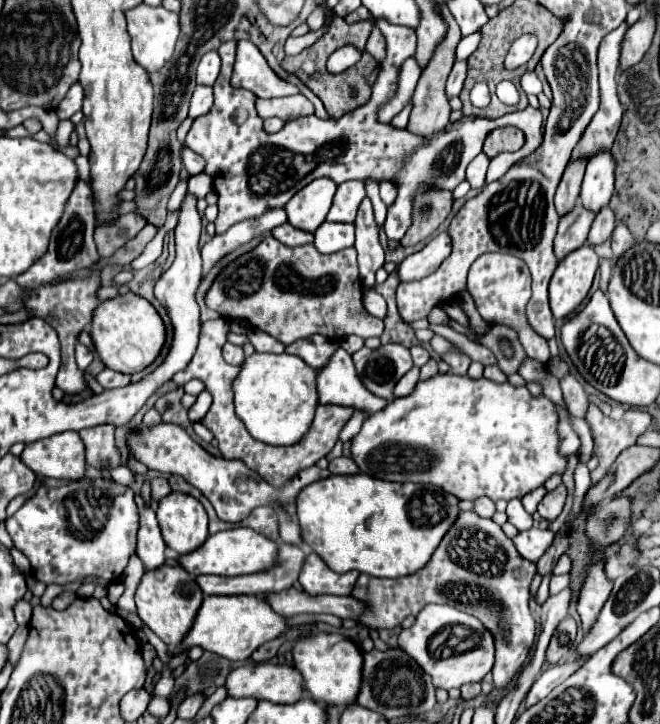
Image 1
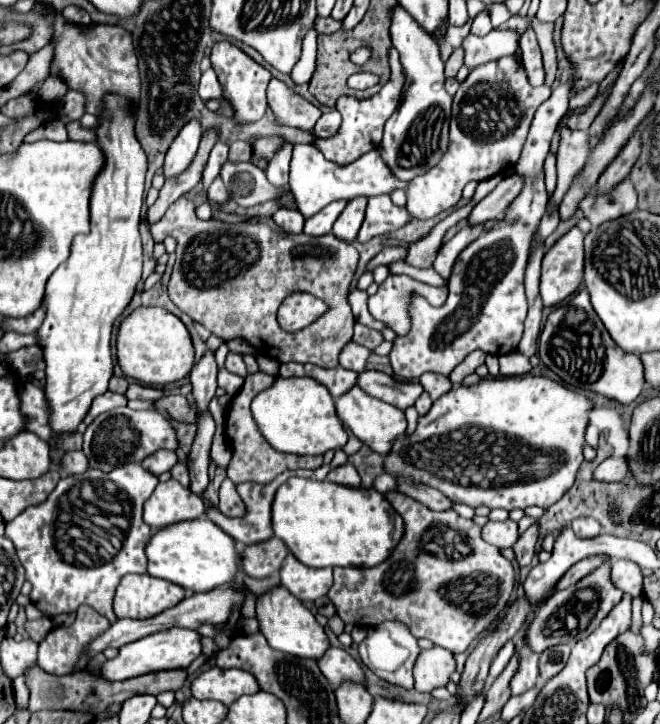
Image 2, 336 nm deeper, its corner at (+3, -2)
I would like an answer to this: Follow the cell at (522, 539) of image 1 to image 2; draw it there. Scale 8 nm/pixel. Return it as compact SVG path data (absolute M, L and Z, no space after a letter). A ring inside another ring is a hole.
M510 519L506 521L488 521L482 527L482 539L494 547L512 547L518 541L518 525Z

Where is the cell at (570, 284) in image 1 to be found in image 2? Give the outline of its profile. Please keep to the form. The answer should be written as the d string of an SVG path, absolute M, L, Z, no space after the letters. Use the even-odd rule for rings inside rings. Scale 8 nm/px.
M572 227L544 253L540 293L546 307L562 303L580 287L584 275L582 241L584 233Z

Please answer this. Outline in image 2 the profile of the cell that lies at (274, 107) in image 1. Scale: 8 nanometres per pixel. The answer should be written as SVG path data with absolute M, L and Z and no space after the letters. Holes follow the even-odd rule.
M332 109L330 113L324 113L324 115L318 119L318 123L316 123L316 127L314 127L314 133L316 133L318 137L328 139L328 137L336 135L336 131L340 129L340 123L342 123L340 113L338 113L336 109Z

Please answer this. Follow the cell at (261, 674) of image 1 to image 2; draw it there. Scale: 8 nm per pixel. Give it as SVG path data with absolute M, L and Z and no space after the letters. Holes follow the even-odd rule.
M212 667L208 671L202 671L192 681L192 695L196 699L214 699L224 705L230 705L238 697L256 691L260 691L256 679L242 669Z

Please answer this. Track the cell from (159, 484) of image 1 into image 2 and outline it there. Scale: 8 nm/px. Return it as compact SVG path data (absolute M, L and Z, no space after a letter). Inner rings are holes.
M176 463L176 465L172 467L172 477L174 477L176 481L180 481L184 487L188 487L188 483L190 483L190 475L188 475L188 467L186 467L186 463Z

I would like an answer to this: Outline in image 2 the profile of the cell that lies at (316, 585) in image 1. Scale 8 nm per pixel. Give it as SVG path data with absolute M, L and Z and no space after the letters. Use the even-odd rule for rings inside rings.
M288 553L288 559L284 559L284 567L280 569L280 581L300 601L316 601L332 587L332 569L306 567Z

